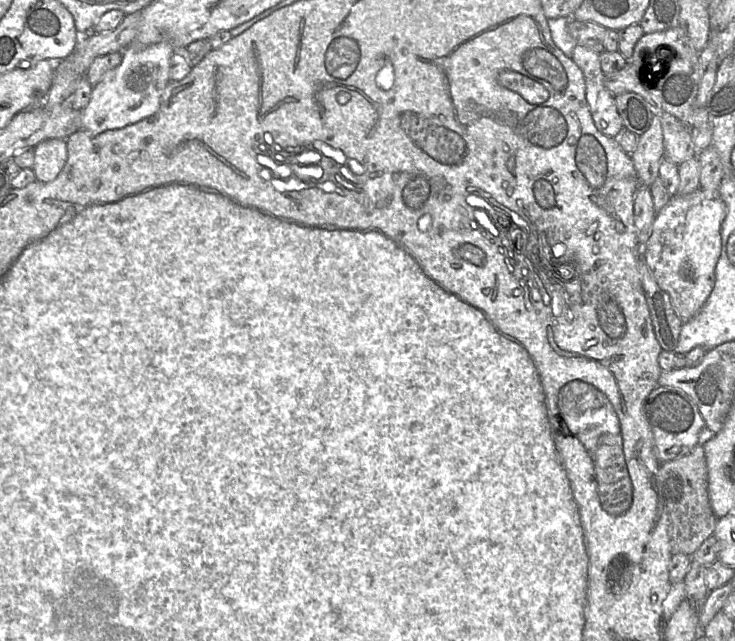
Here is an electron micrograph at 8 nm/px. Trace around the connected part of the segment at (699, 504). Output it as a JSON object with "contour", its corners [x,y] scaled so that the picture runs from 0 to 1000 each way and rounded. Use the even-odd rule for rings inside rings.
{"contour":[[[948,693],[935,710],[899,724],[894,741],[894,758],[902,775],[905,794],[912,810],[910,841],[914,866],[928,863],[941,869],[954,849],[971,832],[976,817],[965,780],[963,738],[958,697]]]}

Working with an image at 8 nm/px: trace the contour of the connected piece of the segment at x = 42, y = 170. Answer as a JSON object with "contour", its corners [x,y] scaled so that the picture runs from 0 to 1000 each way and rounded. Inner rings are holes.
{"contour":[[[71,215],[53,222],[48,229],[45,265],[49,281],[69,284],[86,264],[91,245],[91,220],[83,215]]]}

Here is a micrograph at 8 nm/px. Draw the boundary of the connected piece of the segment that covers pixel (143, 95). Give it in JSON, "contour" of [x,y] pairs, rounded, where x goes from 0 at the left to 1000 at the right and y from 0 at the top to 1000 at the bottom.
{"contour":[[[226,66],[170,76],[166,97],[127,136],[122,159],[110,173],[109,203],[133,211],[210,179],[218,168],[220,147],[231,128],[231,97],[237,83],[235,73]]]}

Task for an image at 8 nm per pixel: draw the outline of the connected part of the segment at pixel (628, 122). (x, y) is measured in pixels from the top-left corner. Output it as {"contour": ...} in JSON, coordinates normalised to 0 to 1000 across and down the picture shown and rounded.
{"contour":[[[863,144],[837,150],[841,176],[848,190],[848,203],[856,203],[871,212],[886,195],[888,175],[883,161]]]}

